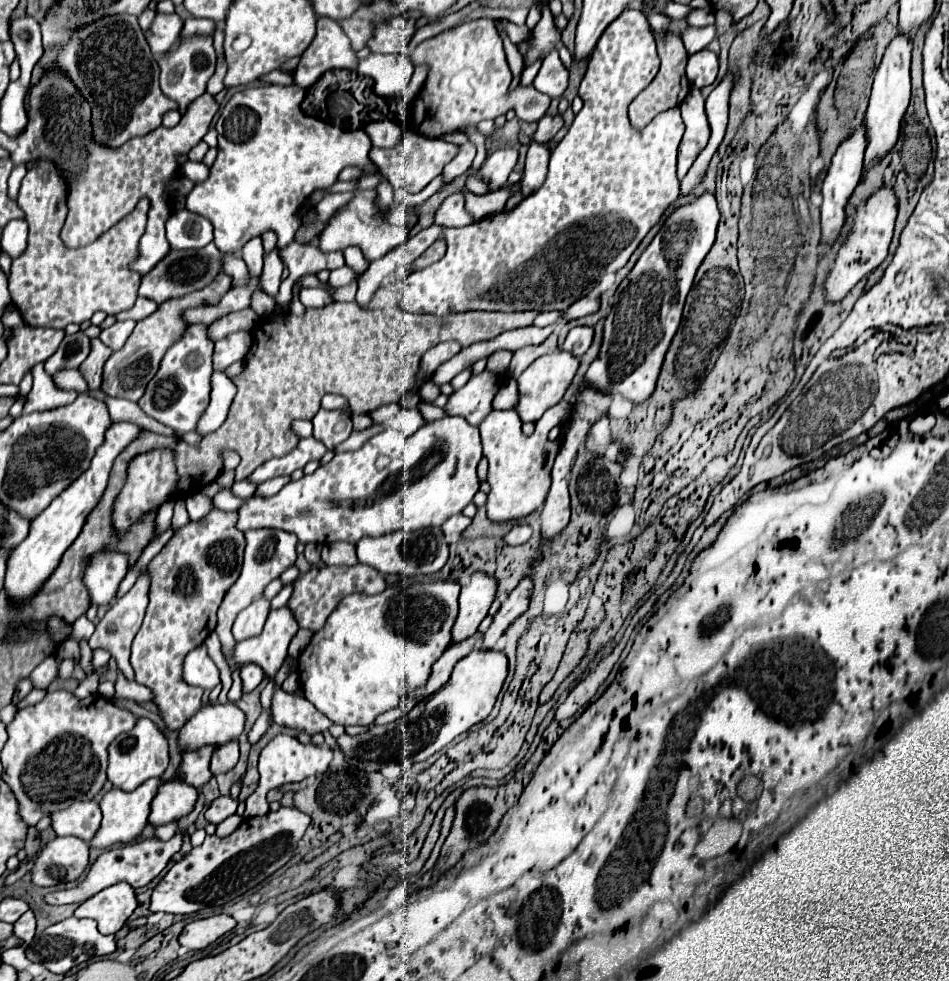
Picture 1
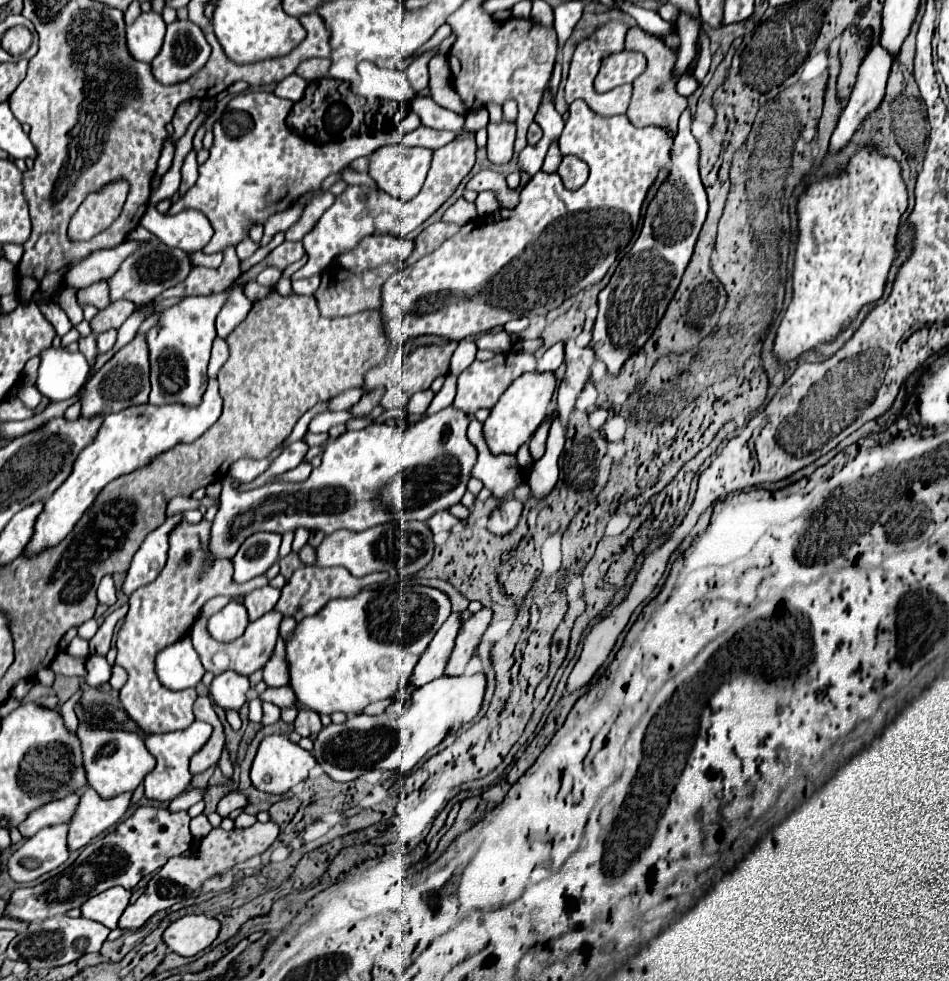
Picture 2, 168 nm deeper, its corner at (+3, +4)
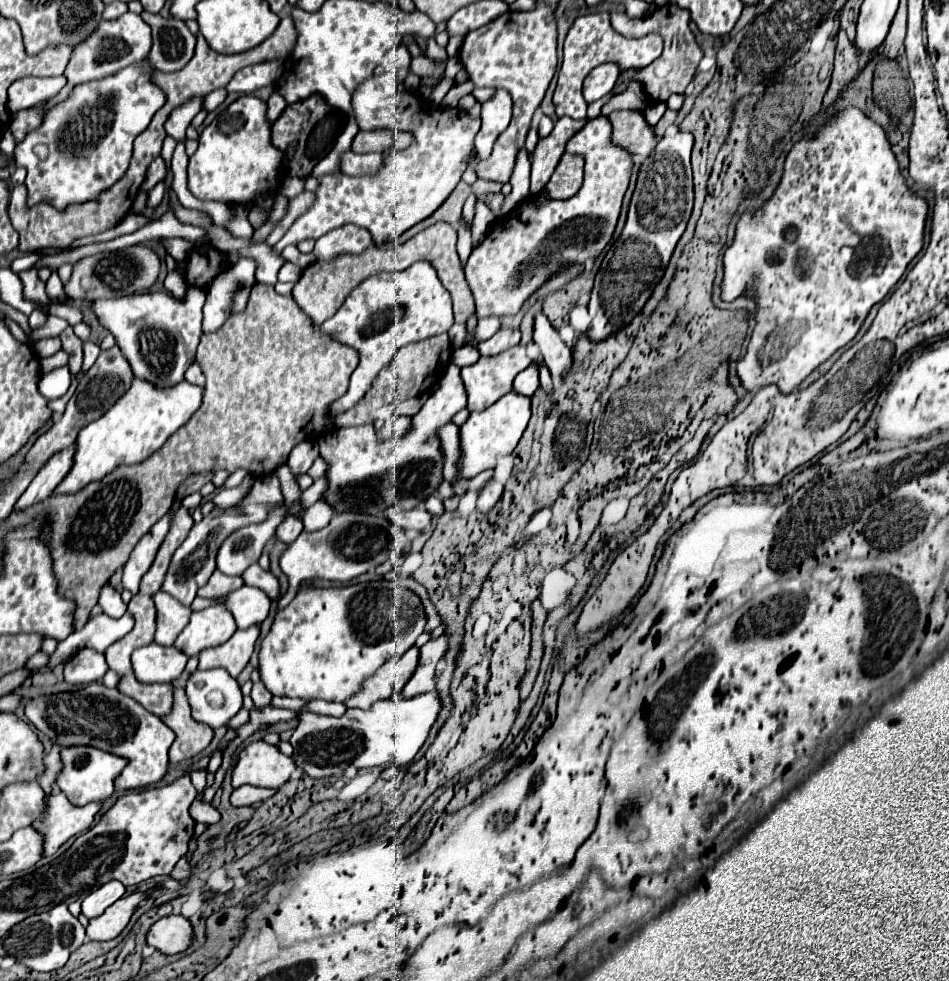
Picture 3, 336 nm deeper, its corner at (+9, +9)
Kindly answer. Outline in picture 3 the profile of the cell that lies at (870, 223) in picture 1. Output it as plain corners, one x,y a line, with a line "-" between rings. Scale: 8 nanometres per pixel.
859,109
839,111
837,119
833,119
831,123
827,123
817,135
805,137
799,143
795,143
795,147
789,151
789,155
785,159
785,173
783,173
783,179
779,183
779,187
775,189
773,197
759,211
755,211
753,215
747,213
747,215
741,217
741,221
737,223
735,241
725,251
725,257
723,257
725,279
723,279
721,299
723,301
733,301
745,289
751,289
753,295
757,297
757,303
759,303
757,325
753,329
747,355
737,363
737,375
739,375
741,383
747,387
747,391
755,393
759,387
775,383
775,385
779,385
779,389
783,393
791,393
793,389
797,389
797,385
813,369
817,369
837,349
845,347
855,337
855,333
859,331
859,327
865,321
869,309
875,303
879,303
891,291
891,287
899,281
899,277
903,275
903,271
907,269
907,265
911,263
911,259
921,251
921,247
923,247
925,219
927,219
927,201
907,189
905,179
903,179
903,175
899,171
899,165
895,161
895,155
891,151
891,145
889,145
889,141
885,137
883,129
873,119
869,119
865,113
861,113

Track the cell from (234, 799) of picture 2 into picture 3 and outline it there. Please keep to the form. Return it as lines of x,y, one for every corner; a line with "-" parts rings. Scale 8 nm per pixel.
245,785
245,787
237,787
237,789
231,793
231,805
233,805
233,807
255,805
255,803
261,803
261,801
269,799
271,795
275,795
273,789
259,789
259,787

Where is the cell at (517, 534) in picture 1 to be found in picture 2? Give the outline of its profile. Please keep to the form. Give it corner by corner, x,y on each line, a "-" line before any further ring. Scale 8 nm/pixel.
511,494
505,496
501,500
501,504
491,512
489,522
487,522
487,530
493,534
499,534
499,536
509,534
519,522
521,510
523,510
523,504
519,500
515,500

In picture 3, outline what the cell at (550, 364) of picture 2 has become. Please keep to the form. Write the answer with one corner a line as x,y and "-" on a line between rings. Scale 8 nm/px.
535,359
525,371
521,371
513,381
513,391
521,395
533,395
535,389
539,387
539,371
537,371
539,365
541,365
541,359

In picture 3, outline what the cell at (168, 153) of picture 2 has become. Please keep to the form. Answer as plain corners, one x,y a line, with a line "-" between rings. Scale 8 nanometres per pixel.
159,181
151,191
149,191
149,201
147,207
157,207
165,195
165,181

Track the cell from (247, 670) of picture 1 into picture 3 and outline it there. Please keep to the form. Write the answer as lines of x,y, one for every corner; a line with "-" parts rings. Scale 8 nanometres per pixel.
225,669
195,671
187,683
193,719
219,729
243,707
239,683

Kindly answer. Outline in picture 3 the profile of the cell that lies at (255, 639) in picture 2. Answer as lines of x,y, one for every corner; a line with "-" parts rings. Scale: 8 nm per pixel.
253,625
249,629
237,629
229,641
217,647
209,647
199,653
199,669
213,669
223,667
229,671
231,677
237,677
245,665
249,663
255,643
259,639
261,625

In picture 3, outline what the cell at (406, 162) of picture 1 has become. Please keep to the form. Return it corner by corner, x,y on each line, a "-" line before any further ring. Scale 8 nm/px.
347,151
341,159
341,171
347,175
373,175
377,167
381,167
381,159
385,159
383,153
353,153

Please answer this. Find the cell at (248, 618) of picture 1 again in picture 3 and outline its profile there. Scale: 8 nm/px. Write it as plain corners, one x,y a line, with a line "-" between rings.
213,605
193,611
189,625
179,633
175,645
185,655
193,657
207,647
225,643
235,633
235,619
223,605

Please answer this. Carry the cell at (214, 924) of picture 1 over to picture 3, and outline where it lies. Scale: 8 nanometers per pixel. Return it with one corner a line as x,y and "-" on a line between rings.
183,915
161,917
147,933
147,943
165,955
177,955
191,947
195,931
189,919

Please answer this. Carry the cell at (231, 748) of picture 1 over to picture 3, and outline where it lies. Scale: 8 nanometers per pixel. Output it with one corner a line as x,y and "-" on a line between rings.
175,687
173,693
175,693
173,711
161,719
177,733
177,739
169,751
171,763
181,763
193,759
211,743
213,729
205,723
197,723
191,717
191,707
185,695
185,687

